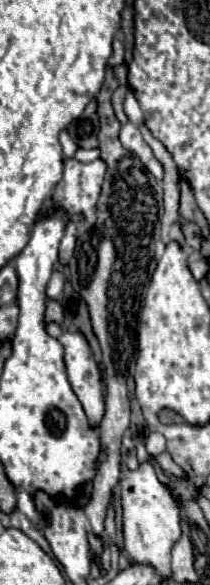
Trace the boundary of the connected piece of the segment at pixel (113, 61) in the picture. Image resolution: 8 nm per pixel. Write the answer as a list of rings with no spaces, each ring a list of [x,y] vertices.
[[[114,39],[114,43],[112,43],[112,55],[108,59],[108,65],[110,67],[120,65],[122,63],[122,57],[124,57],[124,43],[120,39]]]

